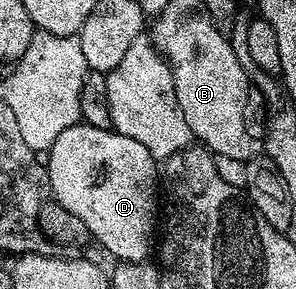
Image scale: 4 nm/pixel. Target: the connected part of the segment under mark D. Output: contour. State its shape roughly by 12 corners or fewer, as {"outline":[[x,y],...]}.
{"outline":[[81,121],[46,152],[51,198],[113,260],[153,250],[158,161]]}

